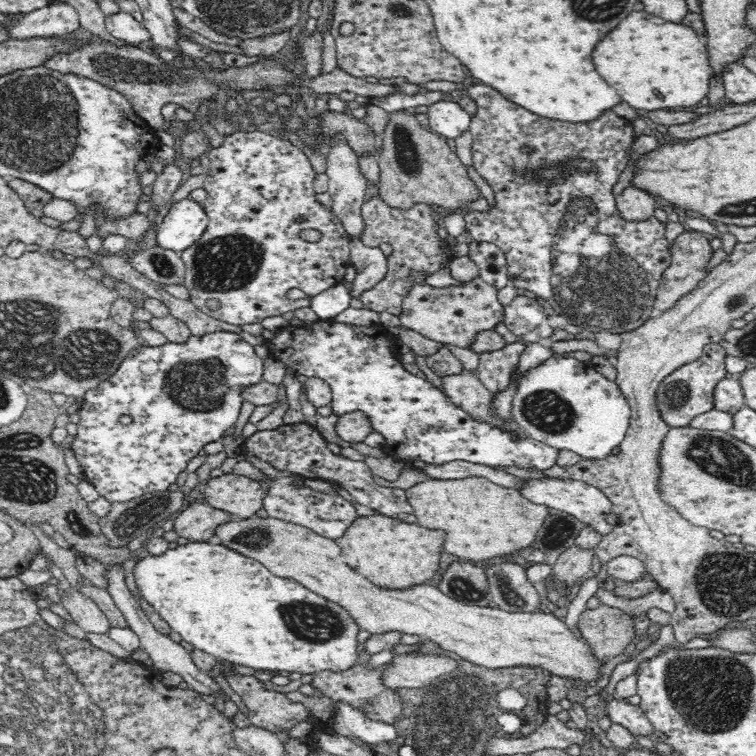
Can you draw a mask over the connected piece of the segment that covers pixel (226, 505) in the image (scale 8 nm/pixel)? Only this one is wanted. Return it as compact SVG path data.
M236 472L210 478L204 488L204 501L212 507L238 515L243 519L253 517L263 508L265 496L262 484Z

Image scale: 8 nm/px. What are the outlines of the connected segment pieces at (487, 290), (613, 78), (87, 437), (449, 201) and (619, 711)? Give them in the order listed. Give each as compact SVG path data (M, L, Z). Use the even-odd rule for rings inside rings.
M476 277L465 282L464 286L433 288L427 283L418 283L410 289L399 314L401 328L409 328L435 340L468 348L474 342L474 336L482 330L492 330L495 324L502 322L504 307L498 303L497 288Z
M630 12L606 38L602 38L602 42L598 42L592 60L598 74L634 108L647 111L690 108L706 98L713 75L709 52L698 36L683 24Z
M218 331L205 334L201 337L191 336L184 344L167 342L162 346L141 347L136 346L130 350L128 356L120 362L118 370L114 370L114 374L110 374L110 378L106 378L104 382L100 382L98 386L94 386L82 397L82 407L77 411L79 422L76 424L76 434L72 441L71 449L74 451L75 457L82 467L82 472L86 478L86 482L94 486L100 497L104 497L109 503L130 502L134 498L142 497L150 493L161 493L168 490L169 486L175 484L181 472L186 471L187 465L198 456L198 452L203 446L210 444L210 441L220 440L224 432L236 422L238 414L240 414L240 406L242 406L241 389L250 384L258 384L262 380L263 360L256 355L254 347L244 340L239 334L229 331ZM122 415L131 416L130 424L123 424L120 421Z
M411 109L386 113L389 120L377 151L380 172L375 190L388 206L404 209L423 202L436 204L448 212L456 211L464 206L464 202L472 202L480 196L480 191L466 173L467 167L456 155L452 143L429 128L422 127Z
M617 696L611 697L606 702L607 716L611 722L622 724L634 734L642 734L648 736L655 730L652 728L646 713L642 712L640 705L628 703L626 699Z

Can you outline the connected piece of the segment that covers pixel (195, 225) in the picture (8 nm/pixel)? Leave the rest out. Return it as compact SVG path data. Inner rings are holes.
M189 197L173 201L157 228L157 244L180 253L198 241L207 224L208 217L201 203Z

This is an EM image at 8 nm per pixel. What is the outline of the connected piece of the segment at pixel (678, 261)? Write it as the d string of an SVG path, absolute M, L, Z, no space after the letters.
M684 231L679 234L669 246L671 255L671 266L664 270L660 284L658 286L655 303L653 308L655 313L663 313L672 308L685 294L697 287L697 284L706 278L710 272L707 267L713 255L713 249L710 247L710 240L706 239L701 232Z

